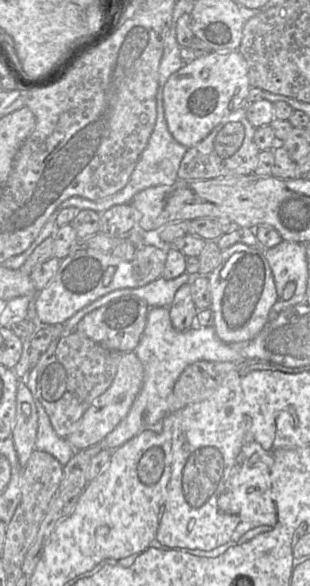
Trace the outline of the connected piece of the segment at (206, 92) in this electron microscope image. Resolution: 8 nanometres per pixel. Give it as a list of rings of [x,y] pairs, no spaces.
[[[238,50],[230,52],[214,52],[210,51],[206,56],[196,57],[190,63],[183,65],[179,70],[173,73],[167,80],[164,89],[163,89],[163,107],[165,119],[167,122],[168,130],[173,136],[173,138],[180,143],[181,145],[190,148],[200,141],[202,141],[222,120],[224,120],[228,115],[236,111],[241,106],[245,105],[245,100],[250,88],[249,79],[248,79],[248,68],[247,63],[243,56]]]

